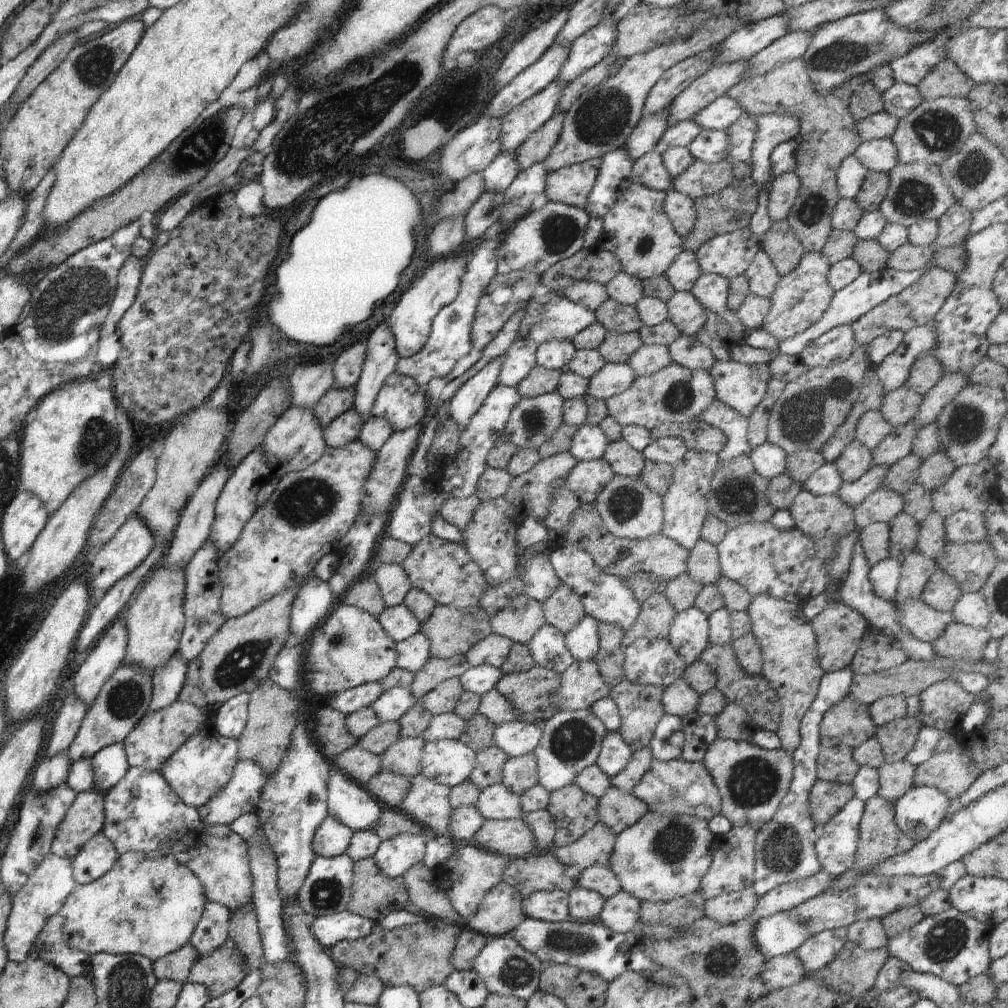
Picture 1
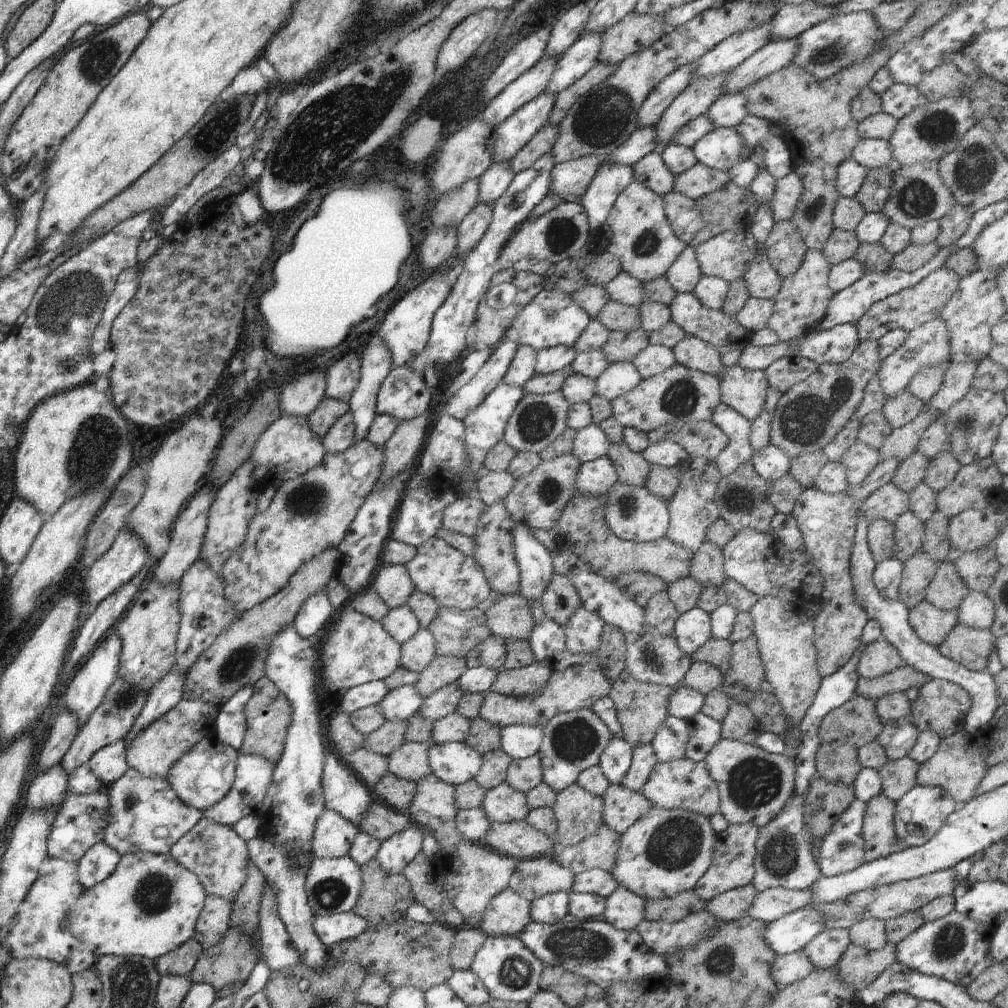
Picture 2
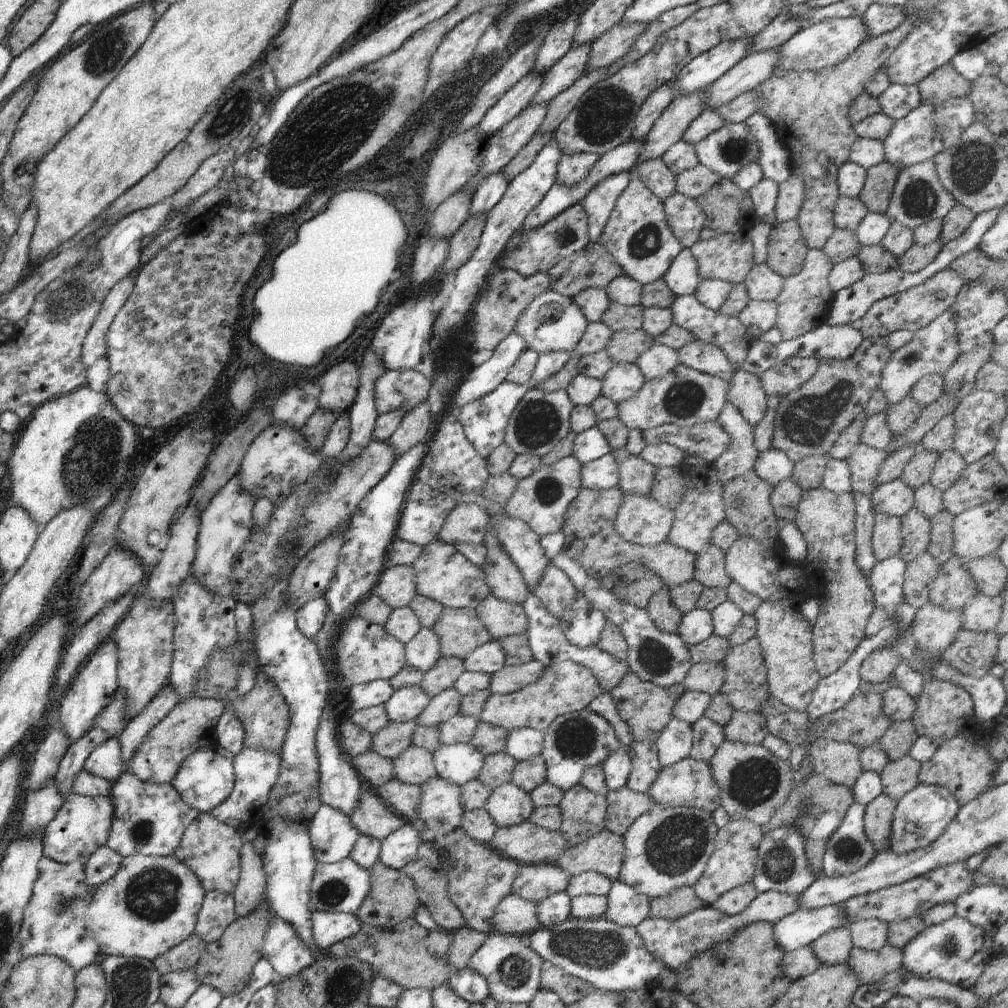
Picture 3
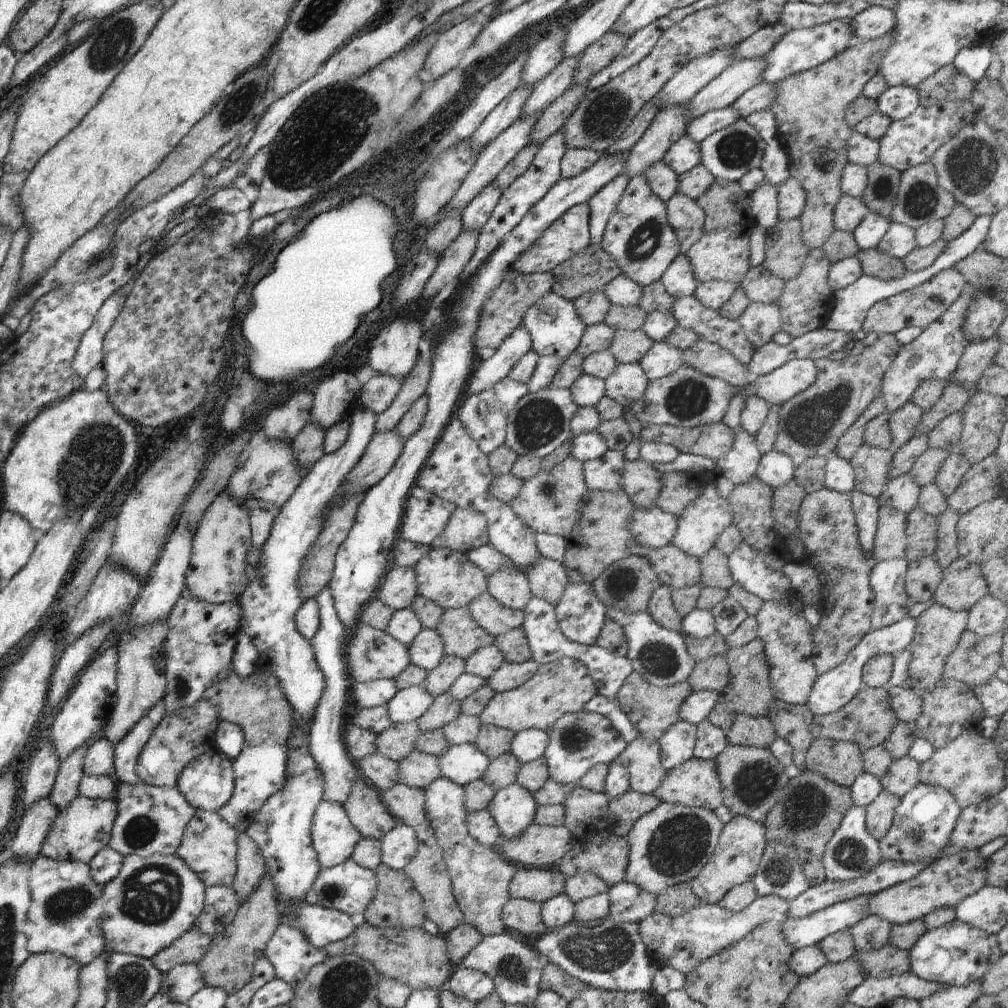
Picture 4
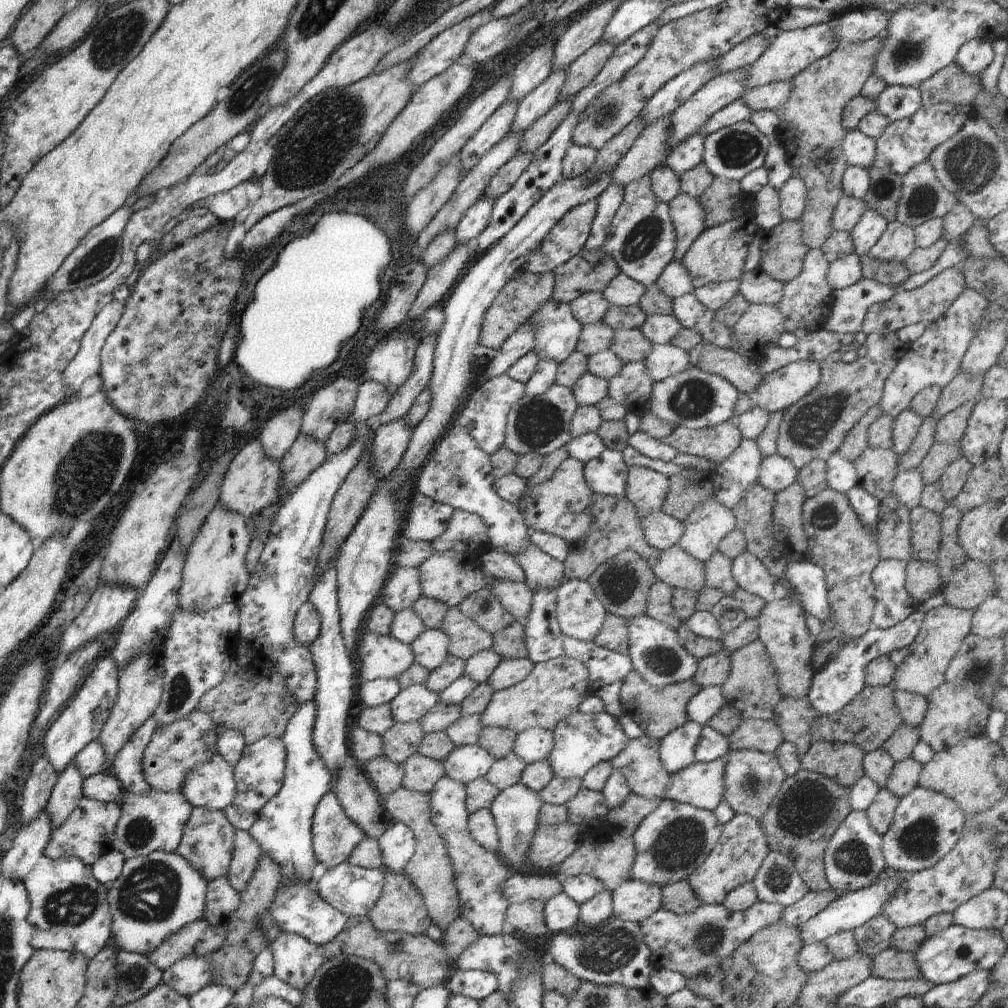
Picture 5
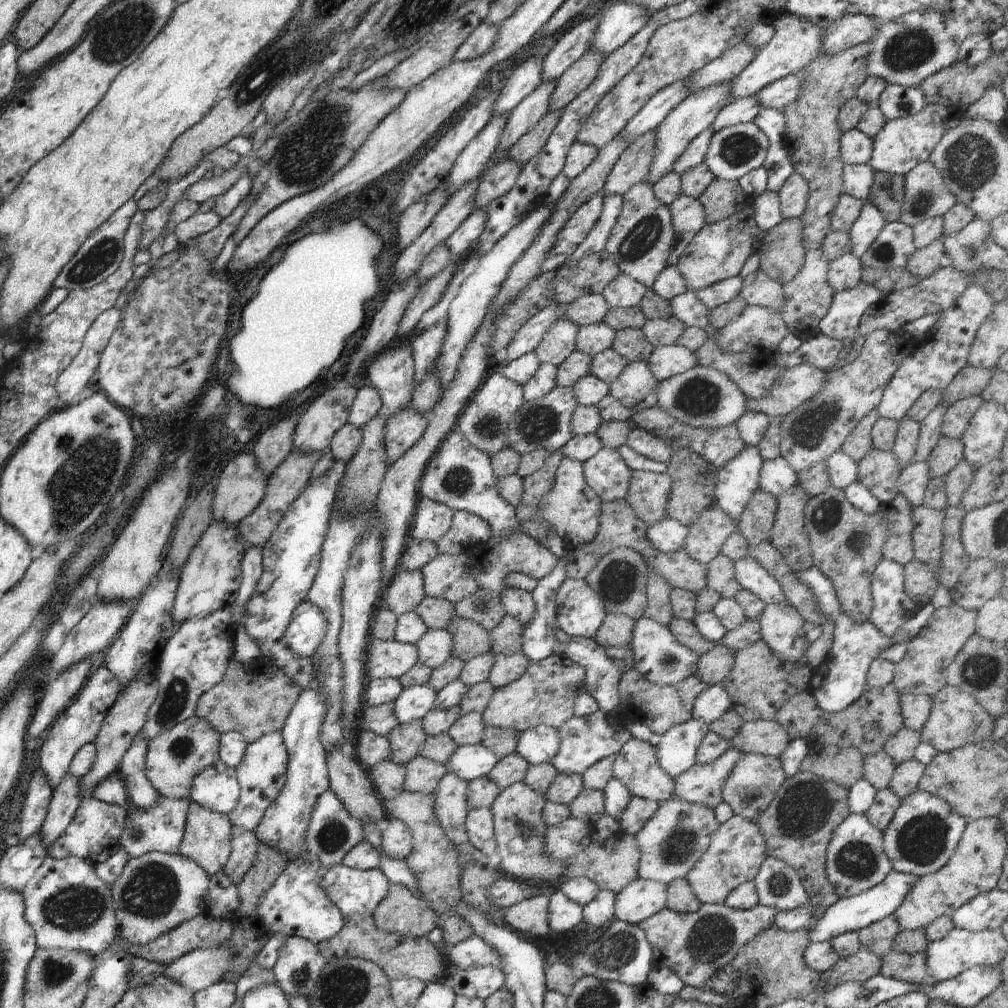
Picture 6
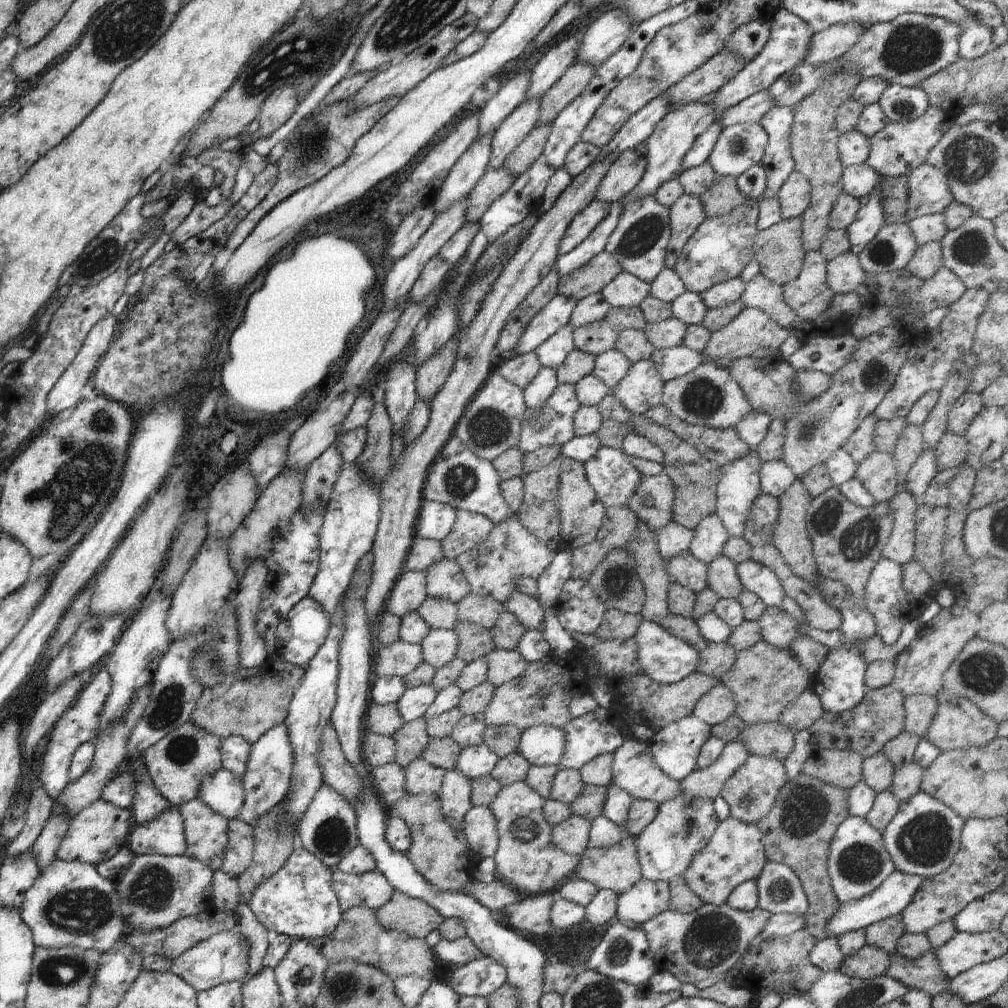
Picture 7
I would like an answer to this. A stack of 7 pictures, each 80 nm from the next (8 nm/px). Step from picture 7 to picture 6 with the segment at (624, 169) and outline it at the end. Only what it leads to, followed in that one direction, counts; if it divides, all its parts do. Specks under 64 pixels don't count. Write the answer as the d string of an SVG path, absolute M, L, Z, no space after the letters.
M652 131L642 134L629 144L618 162L612 166L601 195L623 196L632 186L647 181L654 156L654 140L656 132Z

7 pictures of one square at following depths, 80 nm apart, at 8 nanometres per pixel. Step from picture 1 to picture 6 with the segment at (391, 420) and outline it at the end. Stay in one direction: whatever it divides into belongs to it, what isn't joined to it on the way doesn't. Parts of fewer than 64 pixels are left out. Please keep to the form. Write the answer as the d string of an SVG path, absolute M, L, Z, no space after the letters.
M373 385L357 390L357 396L350 404L350 415L347 423L363 428L376 414L383 411L382 400Z

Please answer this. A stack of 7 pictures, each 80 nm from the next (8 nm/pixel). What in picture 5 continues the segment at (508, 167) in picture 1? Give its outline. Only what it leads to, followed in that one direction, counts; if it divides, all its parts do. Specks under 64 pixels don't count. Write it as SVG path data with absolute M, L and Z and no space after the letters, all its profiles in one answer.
M482 195L464 213L464 216L455 228L457 244L467 244L469 240L476 238L488 226L495 200L494 197Z

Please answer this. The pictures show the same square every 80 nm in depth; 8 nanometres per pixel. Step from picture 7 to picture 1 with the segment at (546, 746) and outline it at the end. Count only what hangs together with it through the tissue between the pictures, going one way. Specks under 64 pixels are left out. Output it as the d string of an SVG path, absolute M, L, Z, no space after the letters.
M512 721L496 725L493 732L495 746L509 758L526 756L540 744L543 730L523 721Z

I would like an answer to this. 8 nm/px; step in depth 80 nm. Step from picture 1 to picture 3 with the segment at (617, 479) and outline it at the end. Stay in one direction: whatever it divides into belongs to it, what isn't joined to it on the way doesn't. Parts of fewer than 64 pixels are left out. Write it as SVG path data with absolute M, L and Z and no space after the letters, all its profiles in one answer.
M624 493L613 523L625 540L640 546L656 546L668 538L674 513L648 495Z

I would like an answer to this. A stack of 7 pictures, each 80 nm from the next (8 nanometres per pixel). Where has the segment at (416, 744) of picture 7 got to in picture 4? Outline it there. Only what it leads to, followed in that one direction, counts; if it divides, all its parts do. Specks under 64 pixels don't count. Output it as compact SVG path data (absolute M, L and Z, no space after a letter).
M416 721L393 724L377 735L377 752L399 763L416 749L415 742L420 733Z

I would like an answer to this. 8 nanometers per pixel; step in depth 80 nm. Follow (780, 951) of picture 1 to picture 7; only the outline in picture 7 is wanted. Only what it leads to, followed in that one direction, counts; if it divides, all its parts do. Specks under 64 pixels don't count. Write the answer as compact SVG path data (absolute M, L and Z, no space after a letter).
M895 871L890 874L890 877L872 894L856 900L856 902L848 902L848 904L841 904L840 908L836 910L836 914L828 920L826 930L828 930L828 937L840 937L846 932L854 930L866 929L872 924L881 922L886 918L899 916L906 910L912 898L920 890L925 882L924 877L917 875L905 874Z

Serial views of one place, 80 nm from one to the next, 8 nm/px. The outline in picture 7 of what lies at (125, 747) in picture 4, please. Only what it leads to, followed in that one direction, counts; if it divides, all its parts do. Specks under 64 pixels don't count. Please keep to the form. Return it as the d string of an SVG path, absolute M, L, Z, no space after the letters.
M143 758L134 762L125 762L124 768L134 772L136 776L136 790L134 790L134 802L130 808L135 824L146 824L150 820L156 820L160 812L166 812L172 808L172 804L158 792L154 782L149 778Z

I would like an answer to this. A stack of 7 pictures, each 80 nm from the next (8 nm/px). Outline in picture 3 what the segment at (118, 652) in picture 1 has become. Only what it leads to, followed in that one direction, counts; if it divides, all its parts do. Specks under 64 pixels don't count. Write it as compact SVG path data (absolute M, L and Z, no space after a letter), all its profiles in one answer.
M107 638L90 655L86 666L72 679L68 692L64 694L59 708L59 723L68 735L71 744L82 738L91 728L94 718L112 702L115 690L119 688L117 679L118 649L115 640Z

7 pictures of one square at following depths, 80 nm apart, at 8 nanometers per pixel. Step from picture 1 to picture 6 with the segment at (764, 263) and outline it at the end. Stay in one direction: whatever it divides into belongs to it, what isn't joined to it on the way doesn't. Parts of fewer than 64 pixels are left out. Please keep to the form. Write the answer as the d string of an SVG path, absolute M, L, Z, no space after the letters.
M758 270L743 279L739 296L747 305L760 306L780 314L784 308L783 286L766 276L763 270Z

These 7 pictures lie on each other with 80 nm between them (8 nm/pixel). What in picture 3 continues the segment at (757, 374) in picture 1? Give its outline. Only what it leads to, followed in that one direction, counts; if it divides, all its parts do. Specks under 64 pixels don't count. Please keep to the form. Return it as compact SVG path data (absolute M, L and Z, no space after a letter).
M742 368L736 369L727 386L727 400L754 428L764 418L769 395L769 392L763 388L760 376L746 372Z

